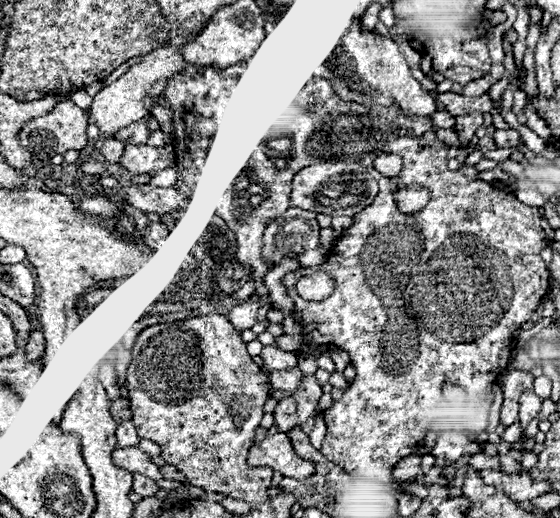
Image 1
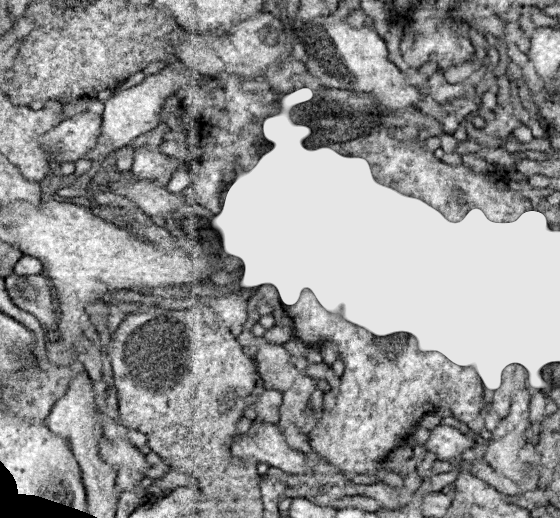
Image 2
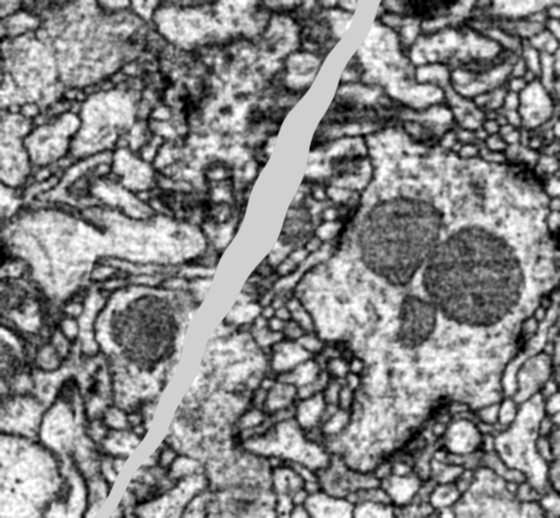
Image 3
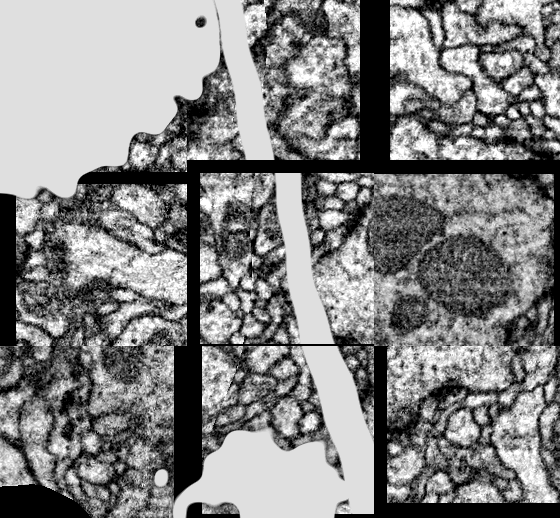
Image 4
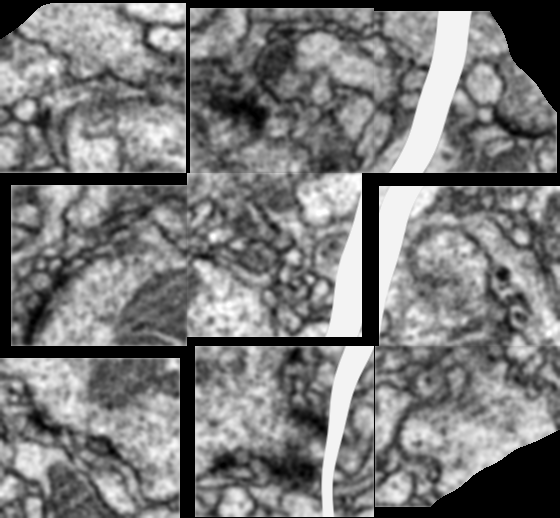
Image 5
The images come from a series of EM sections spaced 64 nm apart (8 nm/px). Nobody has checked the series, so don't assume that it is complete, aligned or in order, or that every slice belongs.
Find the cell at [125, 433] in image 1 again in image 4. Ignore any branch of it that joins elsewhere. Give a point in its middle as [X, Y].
[91, 444]

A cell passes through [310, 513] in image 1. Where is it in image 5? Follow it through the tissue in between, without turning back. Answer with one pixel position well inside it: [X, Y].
[395, 489]

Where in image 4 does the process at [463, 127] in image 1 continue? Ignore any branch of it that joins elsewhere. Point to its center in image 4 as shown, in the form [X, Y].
[514, 85]

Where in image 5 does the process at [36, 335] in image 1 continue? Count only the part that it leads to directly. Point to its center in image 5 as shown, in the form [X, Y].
[519, 236]

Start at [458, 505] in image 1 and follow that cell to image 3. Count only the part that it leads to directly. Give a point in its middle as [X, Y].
[444, 496]

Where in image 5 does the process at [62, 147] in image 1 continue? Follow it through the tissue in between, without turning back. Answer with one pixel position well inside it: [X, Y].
[375, 47]

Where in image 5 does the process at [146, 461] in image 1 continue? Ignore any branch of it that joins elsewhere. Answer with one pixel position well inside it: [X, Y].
[519, 352]

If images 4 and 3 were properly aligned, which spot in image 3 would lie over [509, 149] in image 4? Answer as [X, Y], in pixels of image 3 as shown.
[487, 160]

